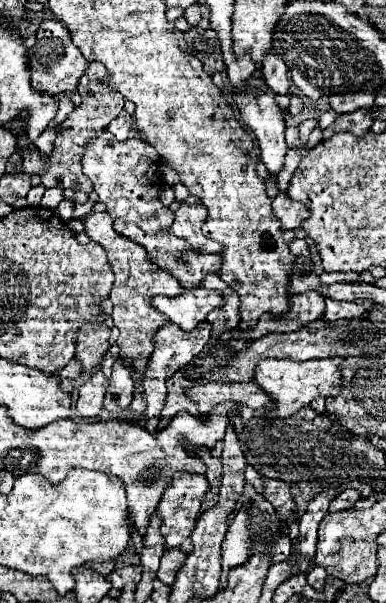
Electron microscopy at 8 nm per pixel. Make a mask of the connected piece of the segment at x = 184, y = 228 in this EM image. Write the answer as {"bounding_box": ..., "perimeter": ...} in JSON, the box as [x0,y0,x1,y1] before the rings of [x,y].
{"bounding_box":[172,203,222,253],"perimeter":[[[200,203],[180,205],[180,209],[174,213],[172,233],[176,237],[190,241],[202,253],[222,253],[218,243],[214,243],[212,239],[206,239],[206,235],[202,235],[200,227],[202,227],[204,219],[206,219],[206,207],[202,207]]]}

